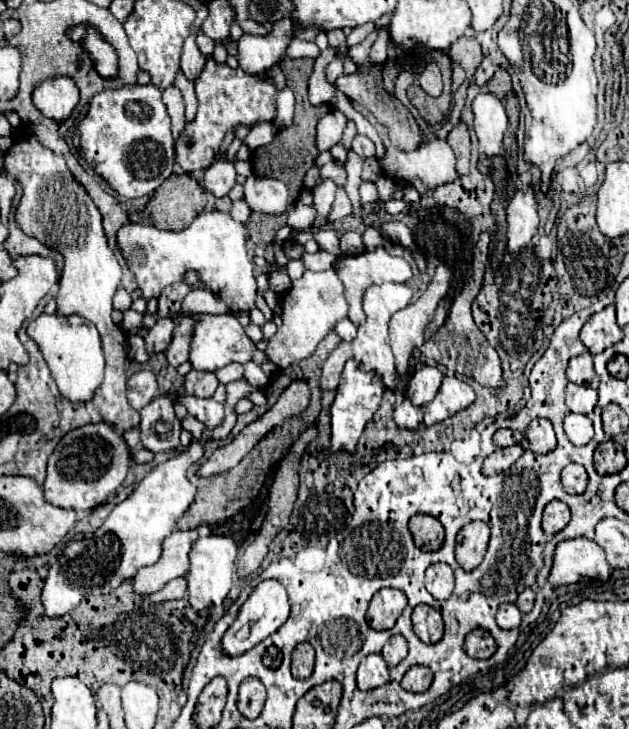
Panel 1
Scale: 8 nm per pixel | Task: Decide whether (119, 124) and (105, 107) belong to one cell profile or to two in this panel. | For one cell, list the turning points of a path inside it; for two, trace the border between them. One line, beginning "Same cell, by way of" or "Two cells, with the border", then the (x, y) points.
Same cell, by way of (108, 119)

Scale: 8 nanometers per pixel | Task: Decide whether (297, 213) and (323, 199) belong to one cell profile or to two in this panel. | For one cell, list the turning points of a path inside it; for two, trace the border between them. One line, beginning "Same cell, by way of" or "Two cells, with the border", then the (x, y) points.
Two cells, with the border (313, 206), (314, 209), (316, 209), (316, 216), (313, 222), (313, 231)

